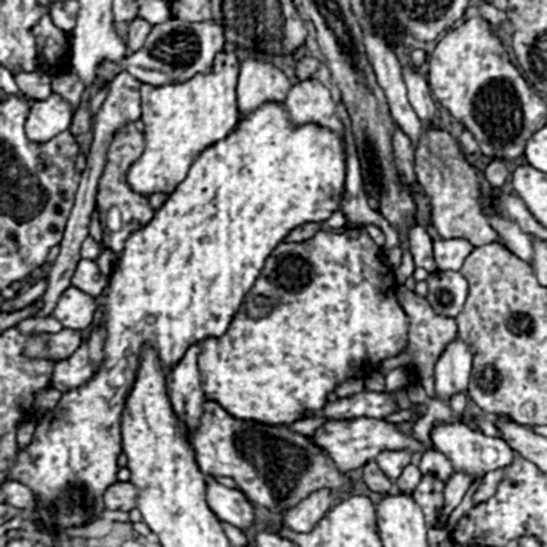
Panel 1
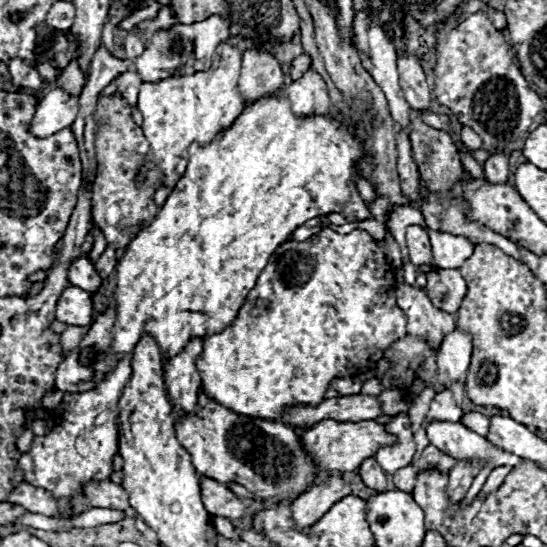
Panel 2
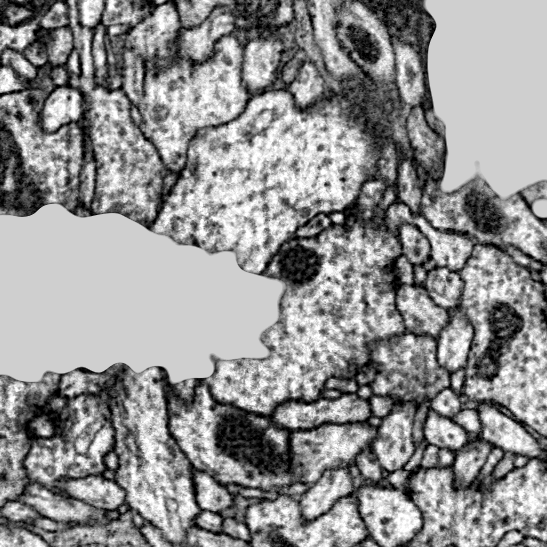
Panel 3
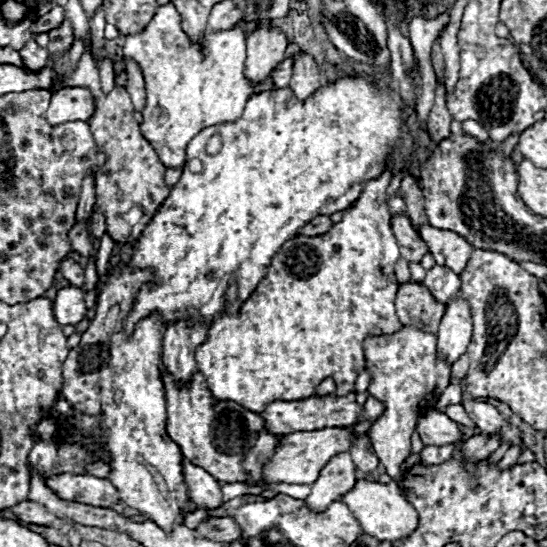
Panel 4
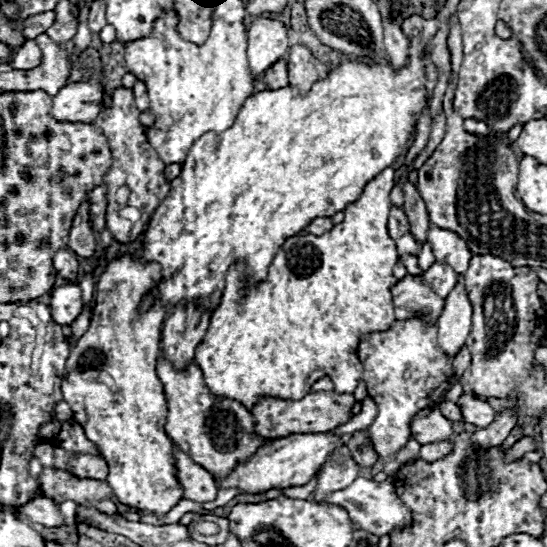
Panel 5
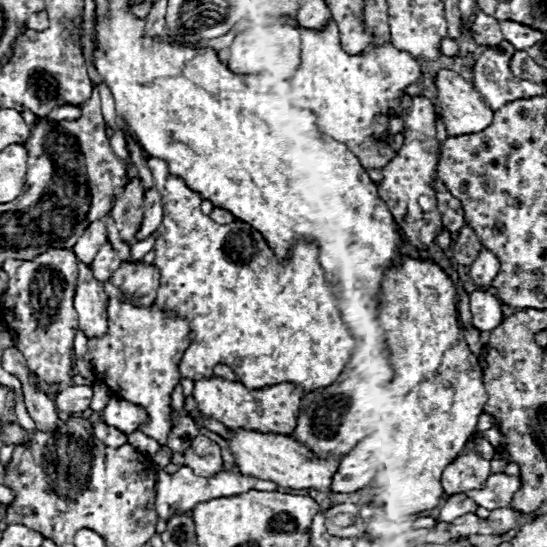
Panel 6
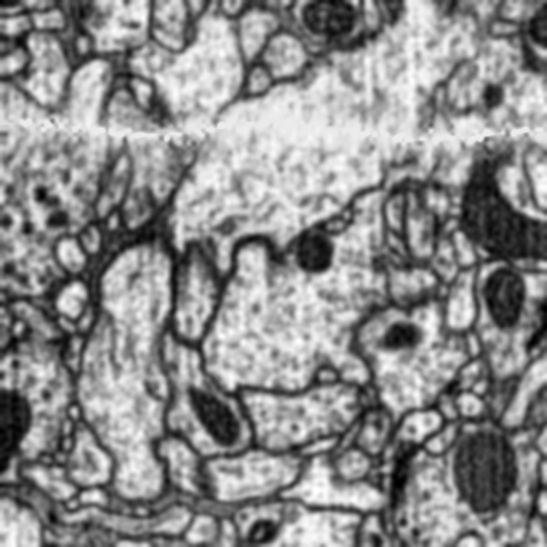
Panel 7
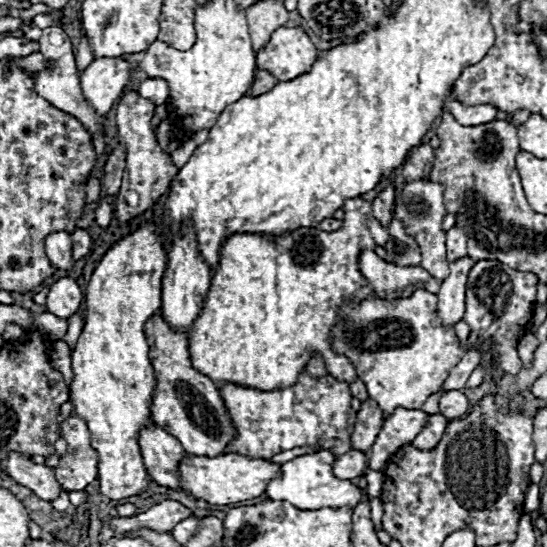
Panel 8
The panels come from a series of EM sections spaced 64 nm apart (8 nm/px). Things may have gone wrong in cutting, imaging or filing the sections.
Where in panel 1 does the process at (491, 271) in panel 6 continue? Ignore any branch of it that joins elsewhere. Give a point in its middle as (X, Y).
(89, 278)

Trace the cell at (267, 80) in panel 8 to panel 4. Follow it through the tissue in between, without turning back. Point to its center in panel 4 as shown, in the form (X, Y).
(281, 77)

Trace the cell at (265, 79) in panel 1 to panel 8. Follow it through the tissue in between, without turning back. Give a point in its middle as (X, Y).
(268, 16)

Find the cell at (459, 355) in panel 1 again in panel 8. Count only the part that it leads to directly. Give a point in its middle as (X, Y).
(452, 301)

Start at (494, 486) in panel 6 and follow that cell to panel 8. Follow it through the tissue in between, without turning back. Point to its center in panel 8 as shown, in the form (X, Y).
(40, 478)

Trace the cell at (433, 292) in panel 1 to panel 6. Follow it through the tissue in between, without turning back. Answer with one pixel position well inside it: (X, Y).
(106, 263)

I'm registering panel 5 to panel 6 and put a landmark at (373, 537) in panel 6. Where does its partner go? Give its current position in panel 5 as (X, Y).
(173, 546)

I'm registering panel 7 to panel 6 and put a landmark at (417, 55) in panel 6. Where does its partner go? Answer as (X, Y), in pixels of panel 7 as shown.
(122, 46)

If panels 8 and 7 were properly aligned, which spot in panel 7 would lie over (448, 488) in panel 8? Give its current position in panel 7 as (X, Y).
(457, 488)

